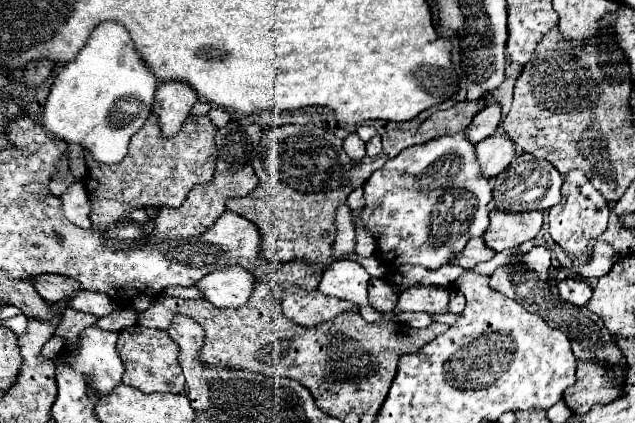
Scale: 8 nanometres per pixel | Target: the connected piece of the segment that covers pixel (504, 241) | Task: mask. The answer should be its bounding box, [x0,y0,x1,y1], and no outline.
[484,212,542,250]

